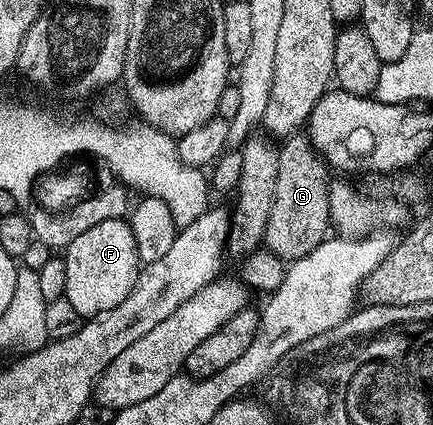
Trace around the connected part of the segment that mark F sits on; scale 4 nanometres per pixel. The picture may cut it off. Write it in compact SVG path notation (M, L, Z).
M108 219L104 223L96 223L96 227L84 231L84 235L79 235L66 248L64 260L68 271L65 297L84 319L112 311L124 303L124 299L128 299L134 290L140 272L136 239L126 219Z

